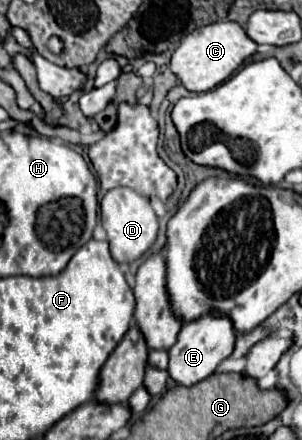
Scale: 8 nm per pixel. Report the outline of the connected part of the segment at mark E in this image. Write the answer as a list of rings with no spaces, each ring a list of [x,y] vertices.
[[[201,315],[181,327],[177,343],[169,349],[169,375],[179,383],[179,385],[195,385],[203,379],[207,379],[211,373],[215,373],[217,365],[227,359],[237,341],[237,331],[227,315]]]

